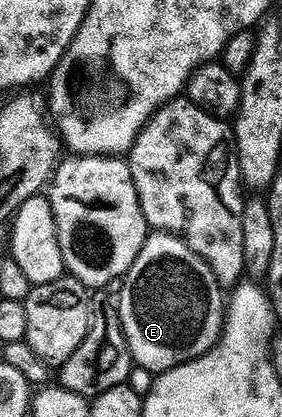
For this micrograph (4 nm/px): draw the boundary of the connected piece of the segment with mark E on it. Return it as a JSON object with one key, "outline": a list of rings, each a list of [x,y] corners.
{"outline":[[[149,232],[134,267],[119,286],[120,318],[132,360],[154,375],[206,355],[224,332],[225,290],[209,265],[201,264],[199,273],[188,262],[196,260],[196,252],[180,237]]]}

